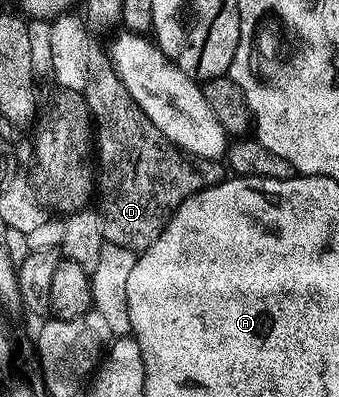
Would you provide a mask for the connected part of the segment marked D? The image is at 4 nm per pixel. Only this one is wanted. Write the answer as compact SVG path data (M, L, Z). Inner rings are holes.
M90 66L83 92L95 128L95 195L101 198L99 210L105 216L105 242L140 253L163 233L183 201L222 182L227 168L216 159L188 156L163 137L135 105L112 66L104 66Z

